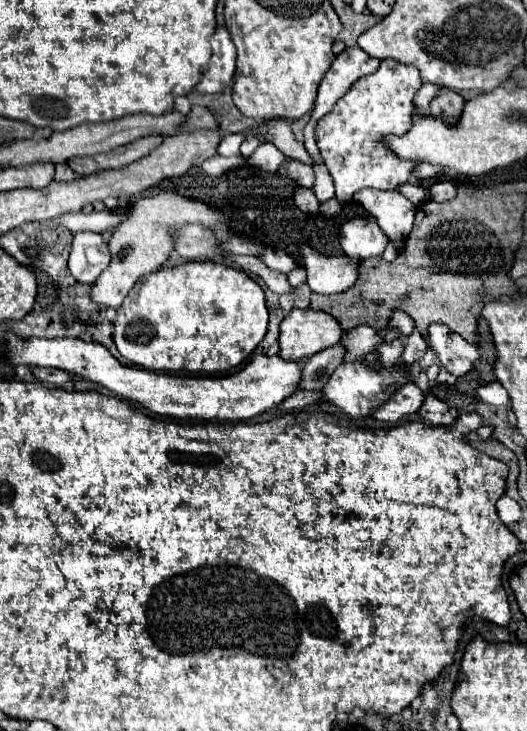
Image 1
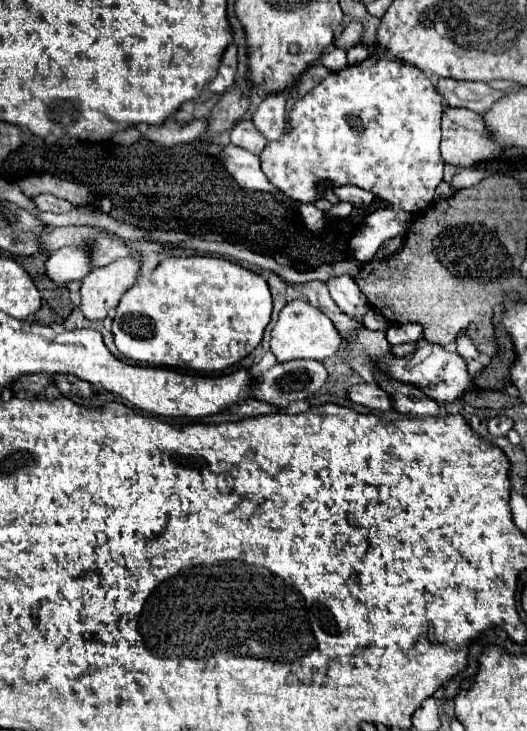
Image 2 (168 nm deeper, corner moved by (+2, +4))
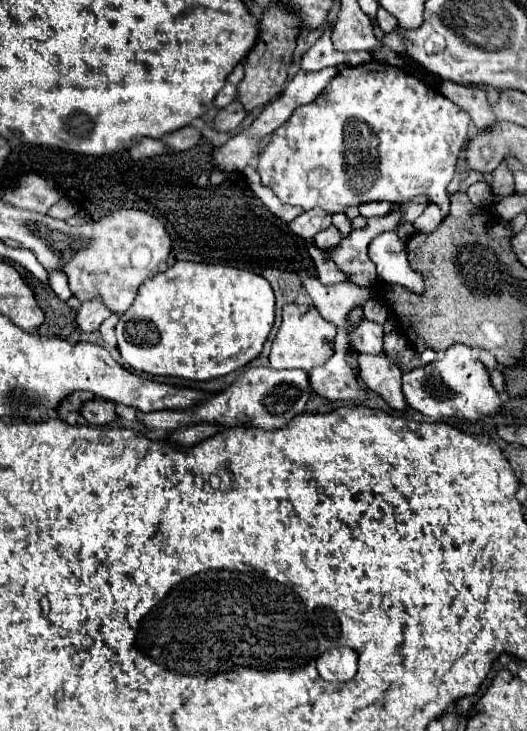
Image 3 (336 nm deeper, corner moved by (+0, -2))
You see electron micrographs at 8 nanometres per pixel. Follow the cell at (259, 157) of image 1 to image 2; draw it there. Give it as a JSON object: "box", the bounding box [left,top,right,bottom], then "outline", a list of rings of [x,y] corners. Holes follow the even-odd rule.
{"box":[260,56,442,214],"outline":[[[370,56],[360,64],[328,74],[314,90],[294,104],[294,110],[290,112],[292,130],[282,140],[268,142],[260,154],[262,172],[276,188],[298,202],[314,202],[320,182],[326,182],[326,186],[352,184],[384,198],[394,208],[416,214],[434,202],[434,192],[442,182],[442,112],[442,98],[422,70],[400,60]]]}

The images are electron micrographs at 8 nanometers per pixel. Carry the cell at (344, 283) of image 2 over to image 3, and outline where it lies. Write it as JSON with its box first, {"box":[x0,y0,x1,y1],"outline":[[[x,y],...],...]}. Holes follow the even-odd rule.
{"box":[350,320,384,356],"outline":[[[362,320],[360,326],[356,326],[350,332],[350,342],[356,346],[356,350],[360,354],[376,354],[378,356],[378,354],[384,354],[382,336],[384,336],[384,328],[380,324]]]}

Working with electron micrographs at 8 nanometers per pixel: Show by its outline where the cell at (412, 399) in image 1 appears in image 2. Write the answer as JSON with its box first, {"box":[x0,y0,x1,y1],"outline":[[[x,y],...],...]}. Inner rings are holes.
{"box":[348,384,392,410],"outline":[[[356,384],[348,388],[348,398],[368,410],[392,410],[392,396],[384,394],[376,384]]]}

